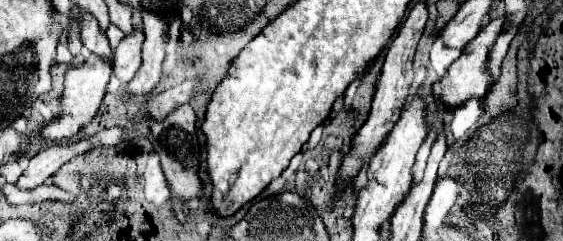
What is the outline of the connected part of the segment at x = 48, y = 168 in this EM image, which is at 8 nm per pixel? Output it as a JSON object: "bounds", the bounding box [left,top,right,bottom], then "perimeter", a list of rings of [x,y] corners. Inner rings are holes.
{"bounds":[18,137,93,189],"perimeter":[[[86,137],[76,143],[62,143],[62,145],[50,145],[42,151],[38,151],[24,175],[20,177],[18,181],[18,187],[20,189],[34,189],[38,185],[45,183],[52,175],[54,175],[64,163],[68,163],[70,159],[84,155],[87,152],[93,150],[93,141],[92,137]],[[72,147],[72,149],[70,149]]]}

